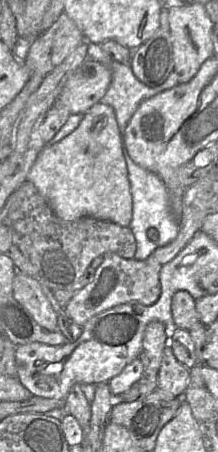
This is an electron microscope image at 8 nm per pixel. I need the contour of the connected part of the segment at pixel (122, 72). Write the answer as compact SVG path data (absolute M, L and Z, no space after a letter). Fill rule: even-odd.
M89 44L88 56L106 65L111 71L111 83L101 102L114 109L122 144L127 124L139 104L177 85L178 75L173 70L162 84L150 87L135 77L129 63L120 63L111 59L101 49L100 44Z

